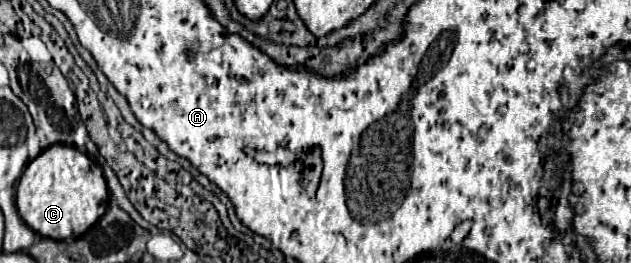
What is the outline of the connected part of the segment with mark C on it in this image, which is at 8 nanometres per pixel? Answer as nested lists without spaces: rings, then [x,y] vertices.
[[[52,145],[32,159],[16,189],[20,217],[42,237],[70,239],[88,231],[106,211],[108,185],[102,169],[84,153],[68,145]]]

